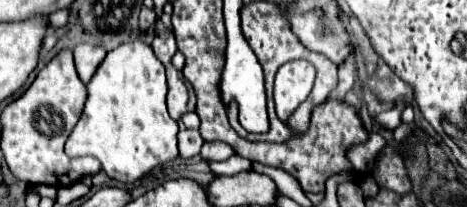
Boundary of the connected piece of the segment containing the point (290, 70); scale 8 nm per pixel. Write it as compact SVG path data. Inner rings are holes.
M289 61L283 67L279 67L275 75L276 113L279 119L287 122L295 105L299 105L313 89L315 79L315 67L307 61Z

